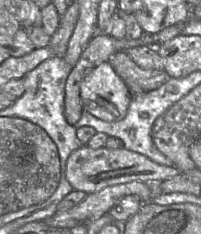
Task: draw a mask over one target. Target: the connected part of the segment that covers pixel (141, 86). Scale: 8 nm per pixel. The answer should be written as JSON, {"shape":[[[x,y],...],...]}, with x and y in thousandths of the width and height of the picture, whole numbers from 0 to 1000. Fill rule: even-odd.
{"shape":[[[627,218],[572,226],[542,256],[562,299],[617,346],[652,402],[771,385],[846,338],[821,299],[711,295]]]}

